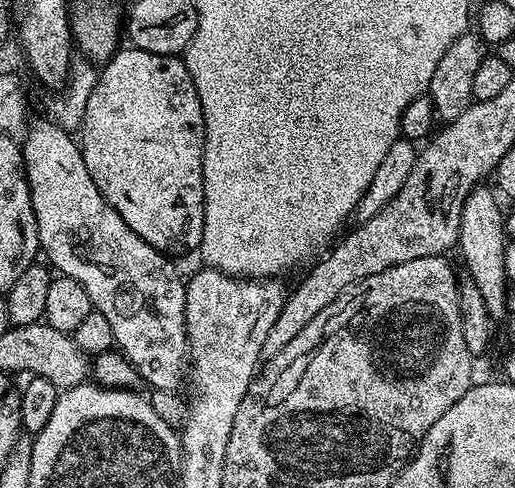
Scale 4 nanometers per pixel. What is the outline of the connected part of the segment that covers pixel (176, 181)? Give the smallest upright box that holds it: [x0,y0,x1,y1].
[78,49,204,256]

